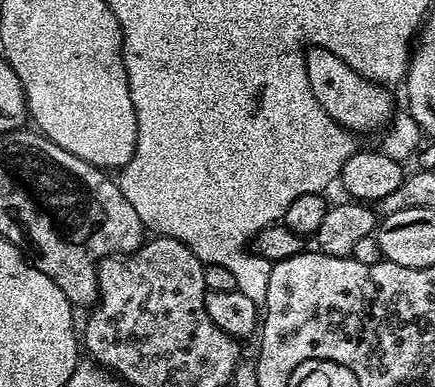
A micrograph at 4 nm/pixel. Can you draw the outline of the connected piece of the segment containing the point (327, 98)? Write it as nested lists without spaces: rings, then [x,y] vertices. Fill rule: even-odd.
[[[311,47],[304,53],[304,65],[306,74],[310,78],[310,86],[314,90],[314,98],[318,98],[318,106],[334,118],[334,122],[343,124],[345,129],[352,128],[376,128],[385,123],[384,115],[388,112],[387,87],[381,86],[365,76],[359,76],[342,58],[335,56],[325,48]]]

